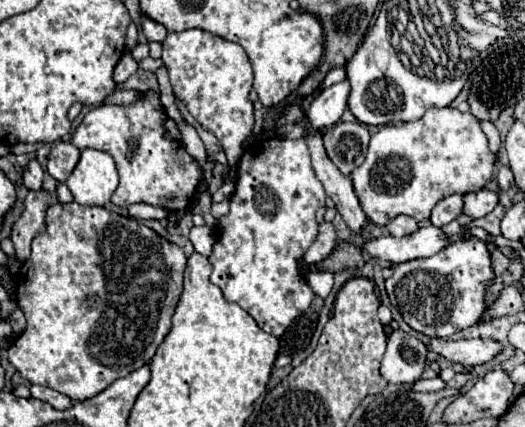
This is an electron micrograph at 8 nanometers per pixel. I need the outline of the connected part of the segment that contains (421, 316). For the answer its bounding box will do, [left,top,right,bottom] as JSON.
[385,237,493,337]

